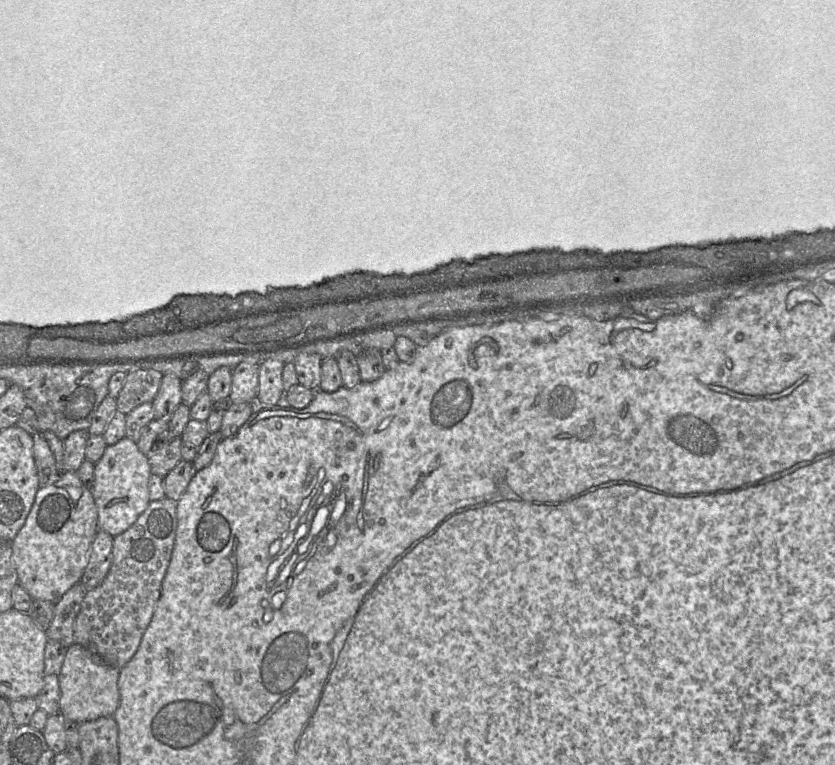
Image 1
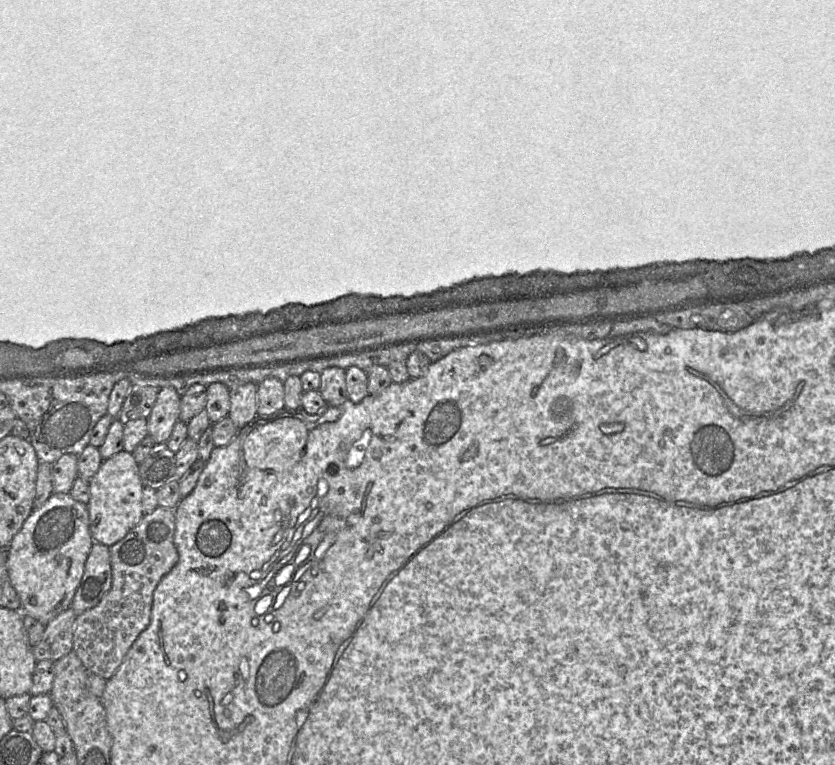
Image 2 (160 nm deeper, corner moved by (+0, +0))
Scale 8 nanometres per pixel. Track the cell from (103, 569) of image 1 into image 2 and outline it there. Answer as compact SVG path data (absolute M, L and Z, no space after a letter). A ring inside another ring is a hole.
M94 542L70 607L78 615L93 608L110 590L111 584L112 567L109 547Z

